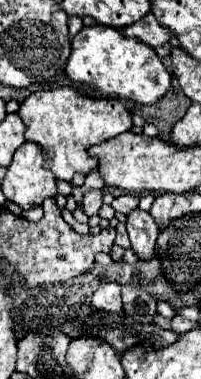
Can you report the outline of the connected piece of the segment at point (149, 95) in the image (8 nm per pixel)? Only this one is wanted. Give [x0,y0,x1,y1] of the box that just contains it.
[65,26,171,104]

